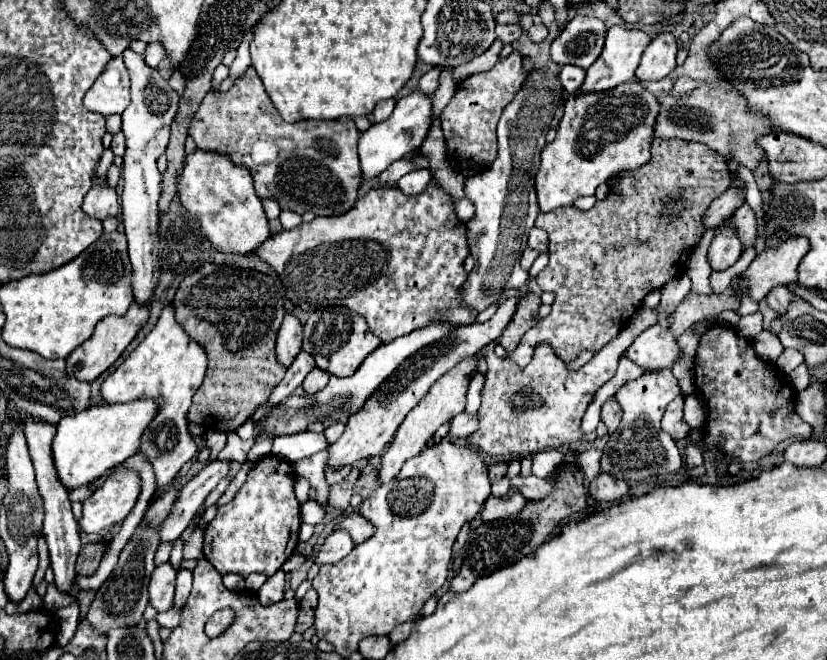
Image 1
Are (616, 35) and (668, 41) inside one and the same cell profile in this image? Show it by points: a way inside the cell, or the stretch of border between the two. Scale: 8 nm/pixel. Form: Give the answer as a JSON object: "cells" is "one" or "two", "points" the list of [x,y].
{"cells":"two","points":[[636,80],[635,74],[637,68],[639,67],[643,52],[645,51],[645,48],[647,48],[647,46],[651,43],[652,39]]}

